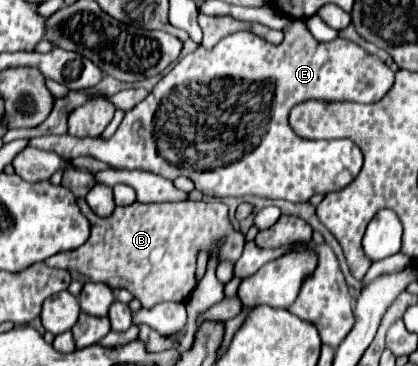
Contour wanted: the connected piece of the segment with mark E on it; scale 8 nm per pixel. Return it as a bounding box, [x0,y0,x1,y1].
[29,20,395,202]

